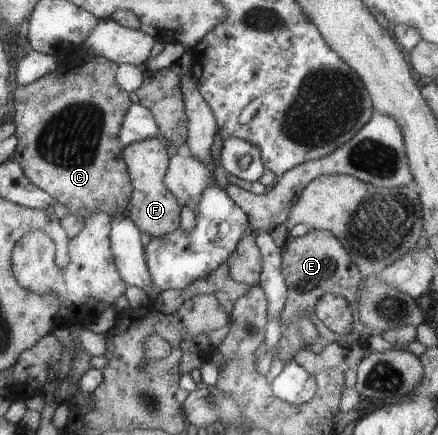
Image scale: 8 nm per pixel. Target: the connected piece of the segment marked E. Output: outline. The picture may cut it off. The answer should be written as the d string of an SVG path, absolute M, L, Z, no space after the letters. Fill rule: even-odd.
M308 228L308 231L301 237L289 237L281 248L280 269L286 284L286 301L280 310L281 323L285 325L295 322L298 311L303 311L307 316L312 317L318 335L312 345L311 352L319 352L329 343L335 342L347 346L357 345L371 335L371 331L359 320L357 292L363 281L361 270L350 259L349 253L343 248L334 233ZM325 293L341 295L346 299L347 308L352 316L350 330L346 337L331 332L314 316L315 303Z

